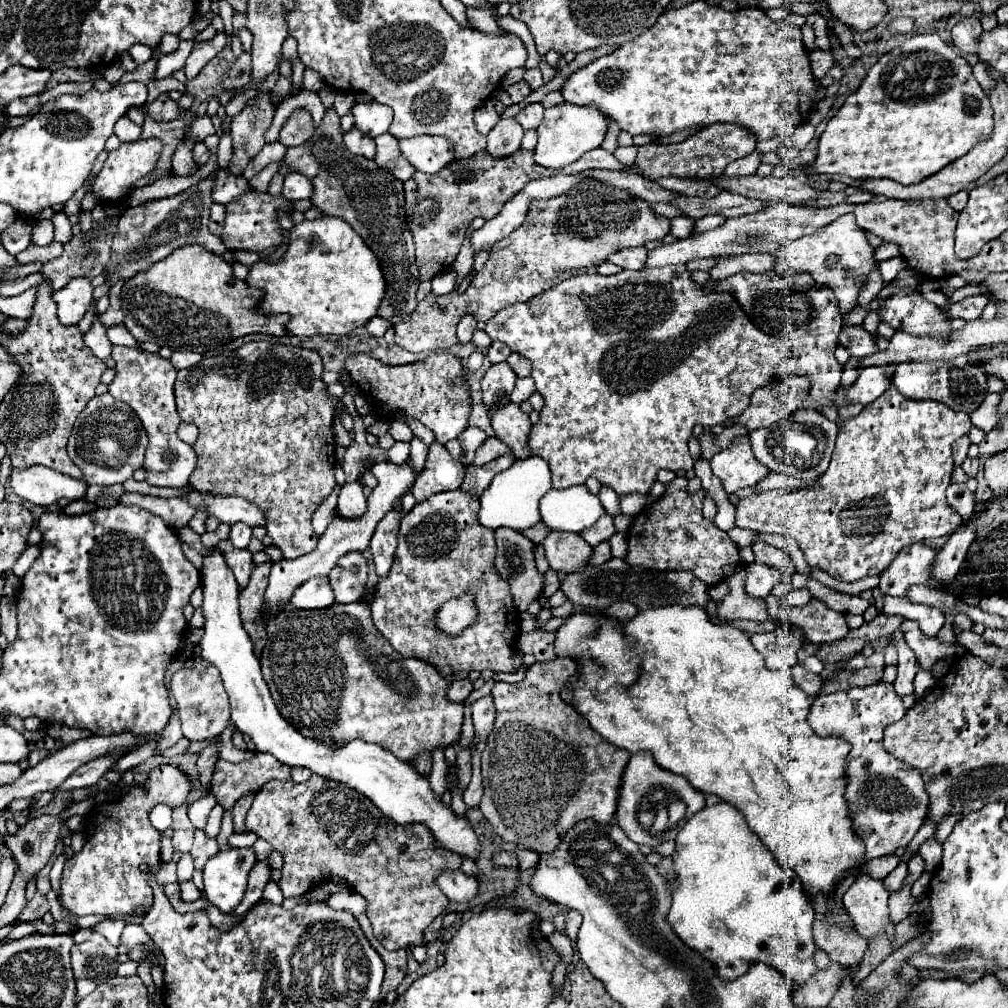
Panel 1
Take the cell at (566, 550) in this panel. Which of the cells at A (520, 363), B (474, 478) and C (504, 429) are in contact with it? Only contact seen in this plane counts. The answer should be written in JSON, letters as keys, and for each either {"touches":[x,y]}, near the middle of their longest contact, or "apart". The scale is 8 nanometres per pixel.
{"A":"apart","B":"apart","C":"apart"}

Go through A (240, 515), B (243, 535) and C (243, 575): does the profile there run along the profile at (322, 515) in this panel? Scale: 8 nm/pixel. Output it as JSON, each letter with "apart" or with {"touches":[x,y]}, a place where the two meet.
{"A":"apart","B":"apart","C":"apart"}

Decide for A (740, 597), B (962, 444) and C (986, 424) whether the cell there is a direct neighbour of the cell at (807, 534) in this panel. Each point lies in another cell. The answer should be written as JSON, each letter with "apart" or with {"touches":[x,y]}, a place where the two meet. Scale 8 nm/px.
{"A":"apart","B":{"touches":[952,449]},"C":{"touches":[969,419]}}

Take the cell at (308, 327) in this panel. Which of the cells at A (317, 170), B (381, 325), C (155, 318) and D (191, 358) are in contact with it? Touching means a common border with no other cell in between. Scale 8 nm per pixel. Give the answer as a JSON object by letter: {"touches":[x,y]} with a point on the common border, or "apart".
{"A":{"touches":[369,249]},"B":{"touches":[370,319]},"C":{"touches":[269,312]},"D":"apart"}

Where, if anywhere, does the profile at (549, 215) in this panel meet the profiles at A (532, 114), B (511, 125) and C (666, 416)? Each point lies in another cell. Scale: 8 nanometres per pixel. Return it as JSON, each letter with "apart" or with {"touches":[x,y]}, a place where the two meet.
{"A":"apart","B":"apart","C":{"touches":[539,295]}}

